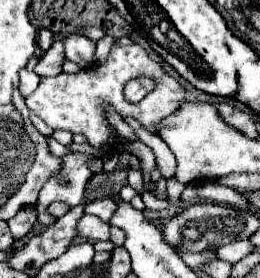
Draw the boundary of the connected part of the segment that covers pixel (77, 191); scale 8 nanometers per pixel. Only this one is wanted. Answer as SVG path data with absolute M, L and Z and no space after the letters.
M88 154L62 158L62 166L56 172L56 176L52 176L40 190L38 204L36 204L38 222L42 222L44 226L54 222L54 218L46 214L46 208L54 200L62 200L70 206L78 206L82 202L86 182L92 178L92 170L90 170L92 158L94 156L88 156Z

